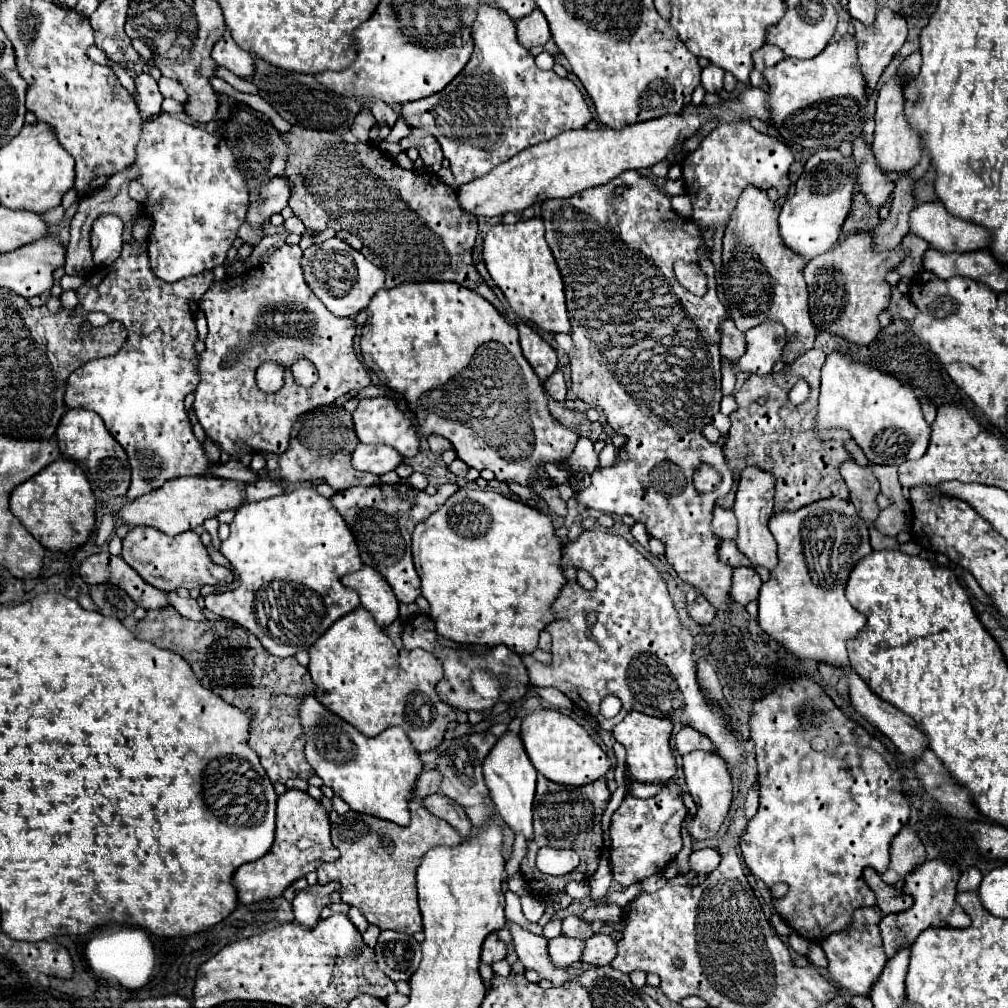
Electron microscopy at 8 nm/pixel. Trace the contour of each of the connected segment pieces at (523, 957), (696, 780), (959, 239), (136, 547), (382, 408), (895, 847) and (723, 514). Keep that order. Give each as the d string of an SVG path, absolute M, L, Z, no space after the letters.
M509 922L509 930L515 942L515 950L519 960L525 964L527 970L535 970L541 978L549 978L553 980L553 986L561 986L565 984L571 974L565 970L555 968L549 962L549 954L547 954L547 938L537 936L525 928L521 928L515 922Z
M703 750L683 756L683 772L685 772L685 780L687 780L687 792L693 796L693 800L697 802L697 808L699 808L697 816L687 826L687 830L695 840L709 840L719 832L719 828L731 808L731 800L733 800L731 772L727 768L727 762L723 762L723 758L719 758L719 754L703 752Z
M927 202L917 206L911 216L909 216L911 232L921 236L931 244L931 248L941 250L941 252L973 252L973 250L983 250L991 242L991 232L983 230L983 226L975 222L965 222L953 214L947 212L947 208L939 202Z
M137 526L133 528L125 540L123 540L123 552L121 558L151 586L163 590L163 592L175 592L177 588L203 588L207 584L231 584L235 576L231 570L215 564L207 548L203 546L199 534L195 532L183 532L179 536L167 536L159 532L157 528L149 526Z
M365 398L359 402L357 410L353 412L355 432L359 434L363 444L387 444L399 450L403 458L413 458L419 452L419 434L413 422L397 408L391 398Z
M905 826L891 840L891 862L881 878L889 884L895 884L903 880L911 870L921 866L925 860L925 846L921 844L915 830L911 826Z
M715 506L715 510L713 510L713 530L715 530L715 536L721 538L721 540L735 540L737 538L735 512Z

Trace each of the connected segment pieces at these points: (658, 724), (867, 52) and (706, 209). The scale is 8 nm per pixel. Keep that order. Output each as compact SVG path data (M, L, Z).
M629 712L615 728L613 728L613 736L617 742L621 742L627 750L627 768L631 778L635 778L637 782L655 782L655 784L663 784L667 780L671 780L675 776L675 756L669 744L671 738L671 730L673 730L673 722L667 718L655 718L655 716L647 716L643 712Z
M881 8L877 12L877 18L873 22L873 26L863 26L861 22L857 20L851 20L853 22L853 36L857 40L857 58L859 58L859 64L861 64L861 74L865 78L865 86L867 86L867 98L873 94L881 74L885 72L885 68L889 66L889 62L895 58L895 54L899 52L899 48L903 46L905 38L907 38L907 22L901 14L895 14L893 10L889 8Z
M749 122L719 124L717 130L707 134L697 150L687 154L681 162L685 192L693 204L691 220L699 228L727 224L745 186L757 186L763 190L777 188L783 196L789 190L787 174L791 164L793 152L783 140L757 132Z

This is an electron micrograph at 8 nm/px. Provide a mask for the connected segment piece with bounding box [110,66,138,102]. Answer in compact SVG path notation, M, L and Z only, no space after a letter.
M110 67L114 74L118 77L123 87L125 87L133 97L135 98L135 102L138 100L137 91L134 83L134 79L128 75L125 69L120 69L118 67Z

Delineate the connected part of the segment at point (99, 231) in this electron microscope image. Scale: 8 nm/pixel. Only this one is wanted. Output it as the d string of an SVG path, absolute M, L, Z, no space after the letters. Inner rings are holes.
M101 214L93 222L91 230L91 250L97 266L113 264L123 248L123 222L115 214Z

